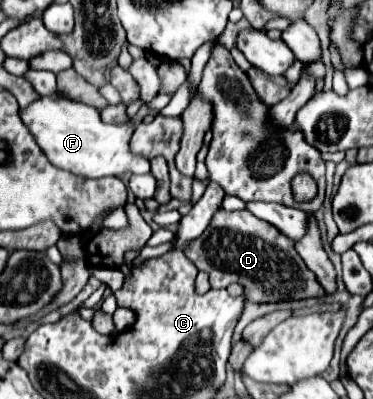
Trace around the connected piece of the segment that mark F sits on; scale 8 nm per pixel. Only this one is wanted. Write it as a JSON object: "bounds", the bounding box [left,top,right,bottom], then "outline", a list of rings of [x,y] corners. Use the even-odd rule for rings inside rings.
{"bounds":[19,94,151,178],"outline":[[[51,94],[31,102],[25,110],[19,110],[19,114],[21,120],[25,120],[29,132],[33,132],[35,142],[41,146],[49,162],[57,168],[81,174],[83,178],[103,178],[125,172],[147,174],[151,168],[149,160],[133,156],[129,150],[131,122],[121,126],[105,124],[93,106],[69,100],[61,94]]]}

